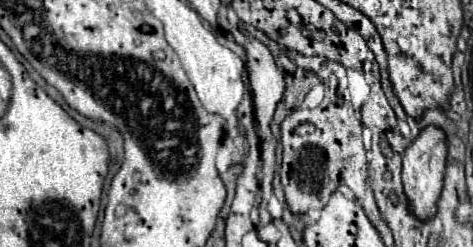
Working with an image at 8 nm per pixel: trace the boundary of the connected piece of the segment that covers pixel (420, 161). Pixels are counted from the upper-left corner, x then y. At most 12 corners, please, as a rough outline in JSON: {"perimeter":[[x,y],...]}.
{"perimeter":[[428,125],[404,151],[402,183],[416,217],[436,213],[448,143]]}

